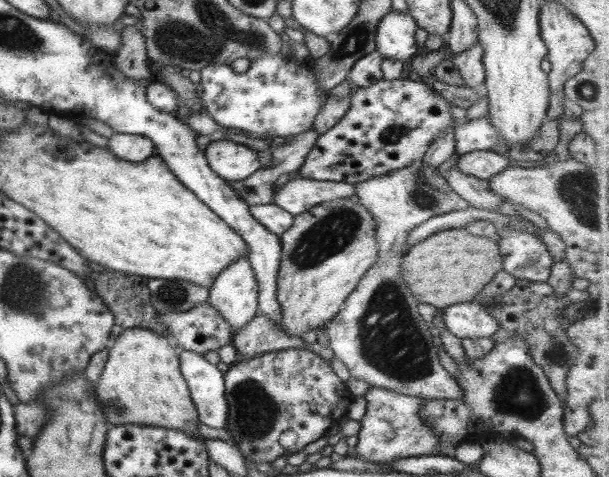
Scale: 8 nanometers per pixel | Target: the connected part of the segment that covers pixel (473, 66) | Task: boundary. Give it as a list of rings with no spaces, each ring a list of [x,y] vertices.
[[[476,40],[468,49],[449,56],[453,66],[458,70],[466,87],[473,87],[484,81],[484,70],[482,63],[483,49]]]

